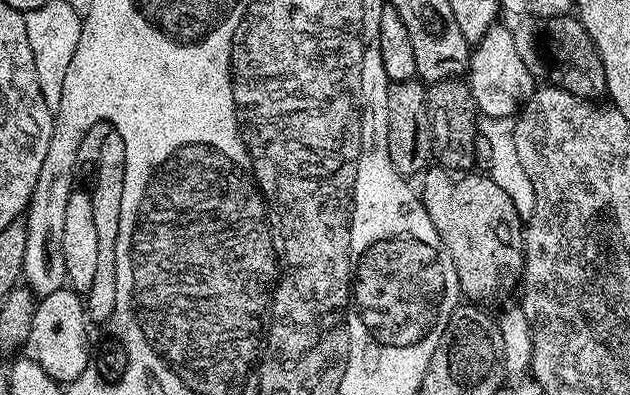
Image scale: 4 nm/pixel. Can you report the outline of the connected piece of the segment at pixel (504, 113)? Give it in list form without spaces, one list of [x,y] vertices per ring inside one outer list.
[[[496,23],[470,52],[467,84],[478,112],[491,119],[512,118],[518,114],[537,87],[534,75],[516,52],[512,30]]]

